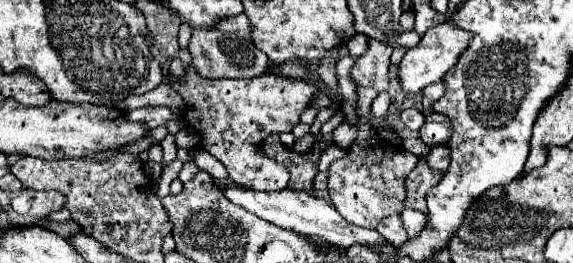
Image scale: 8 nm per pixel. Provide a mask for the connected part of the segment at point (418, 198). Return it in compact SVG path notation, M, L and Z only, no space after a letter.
M420 158L418 166L406 178L406 208L422 210L426 214L426 192L438 184L440 178L442 174L434 174L434 170L426 166L426 158Z

